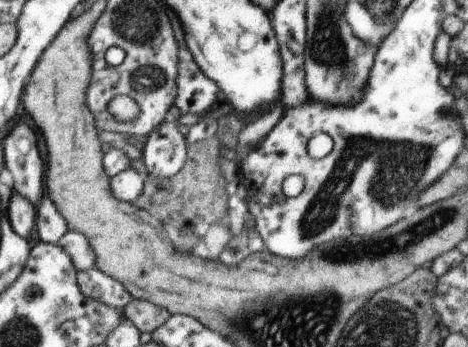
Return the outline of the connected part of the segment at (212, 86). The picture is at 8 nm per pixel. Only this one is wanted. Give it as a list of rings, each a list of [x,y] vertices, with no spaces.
[[[196,60],[180,61],[177,80],[178,95],[174,107],[180,111],[180,116],[186,113],[206,113],[218,99],[220,86],[210,79]]]

